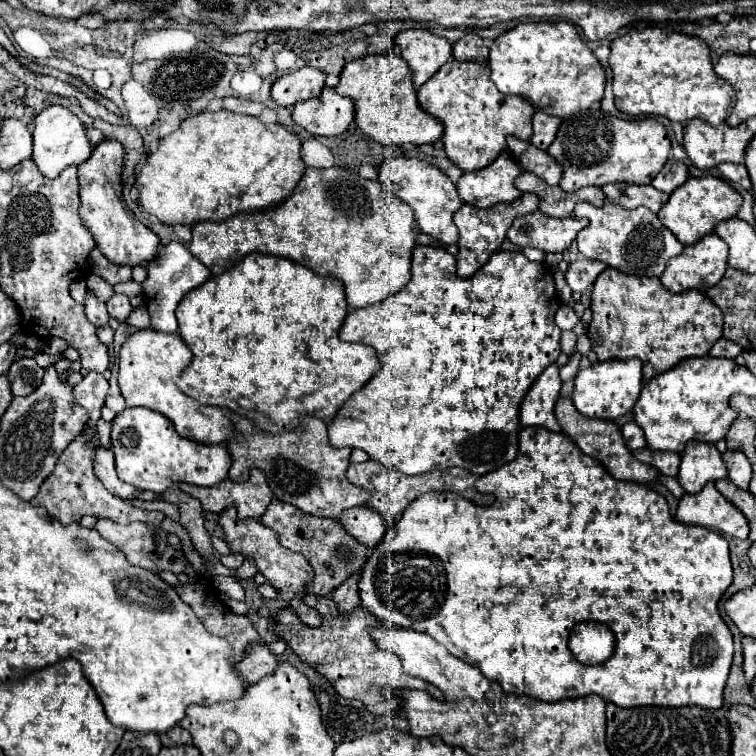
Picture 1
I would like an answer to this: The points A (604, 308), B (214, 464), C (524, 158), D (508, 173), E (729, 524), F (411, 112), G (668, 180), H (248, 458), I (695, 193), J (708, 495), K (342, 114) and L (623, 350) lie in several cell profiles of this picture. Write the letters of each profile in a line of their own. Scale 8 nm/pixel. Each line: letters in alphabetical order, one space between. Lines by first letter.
A L
B
C
D
E J
F
G
H
I
K

